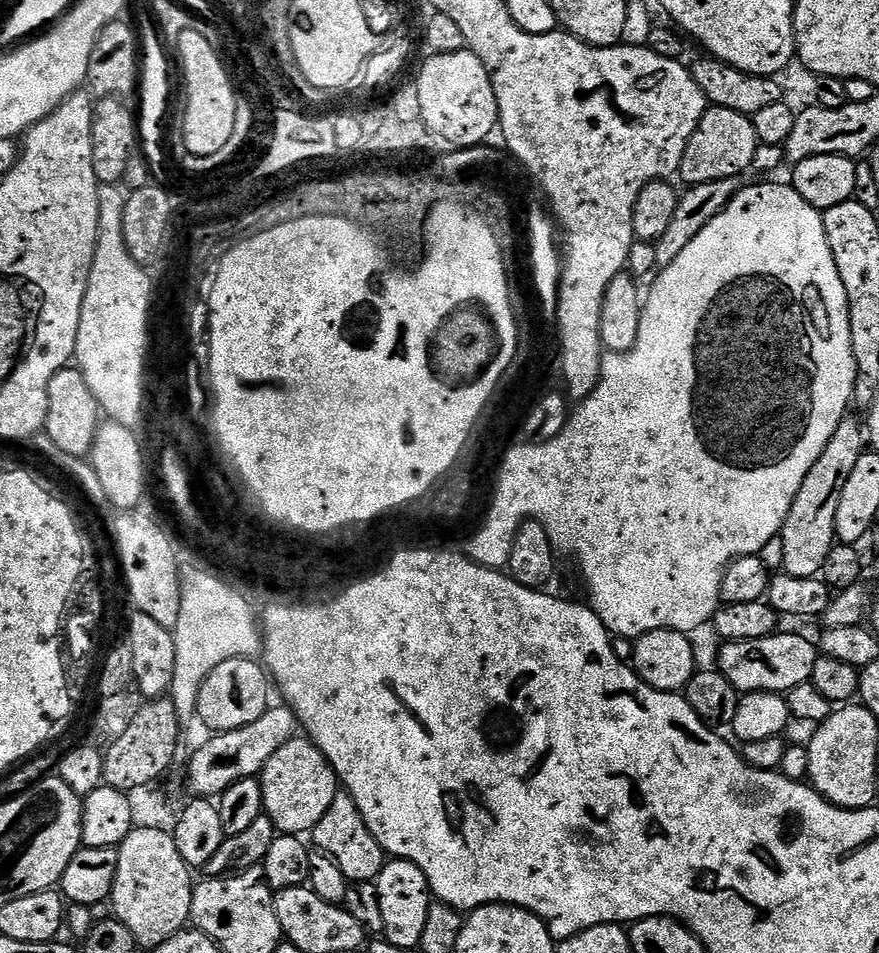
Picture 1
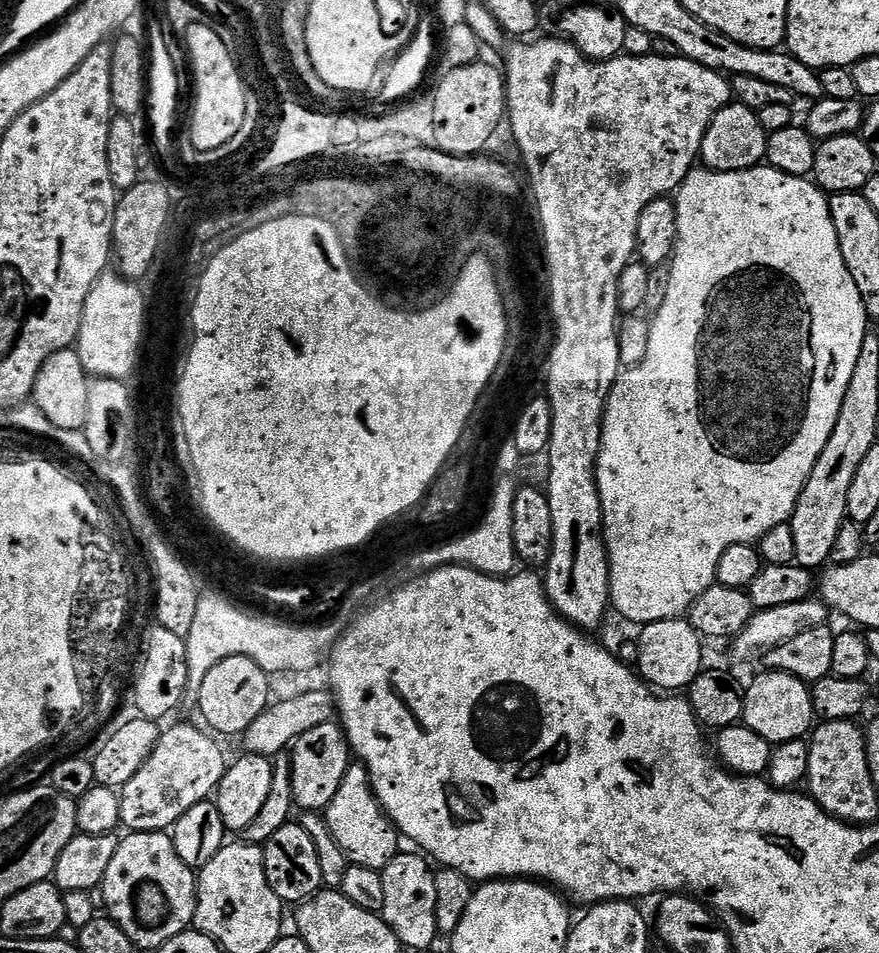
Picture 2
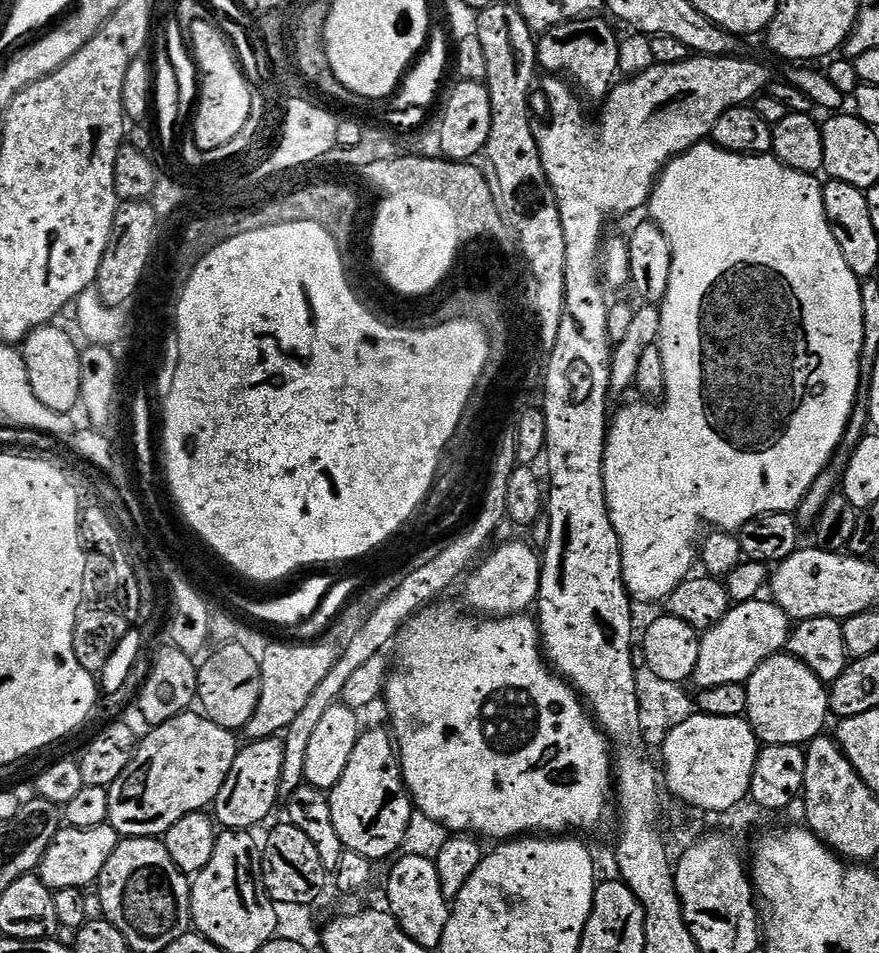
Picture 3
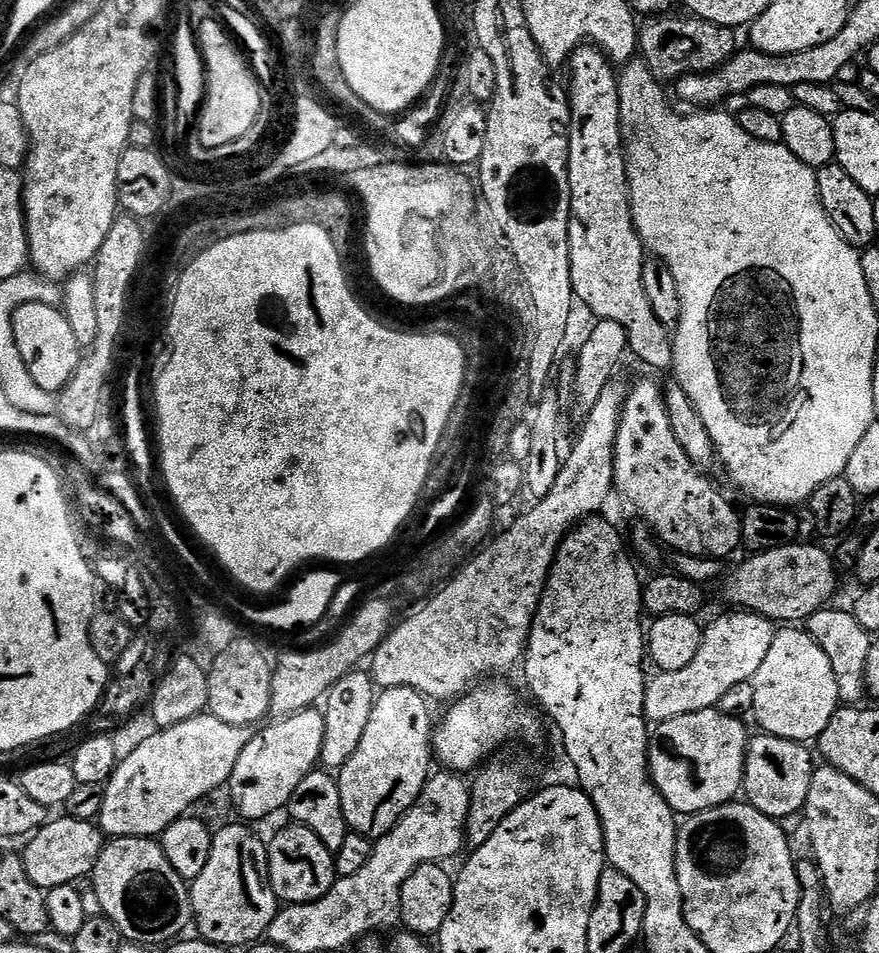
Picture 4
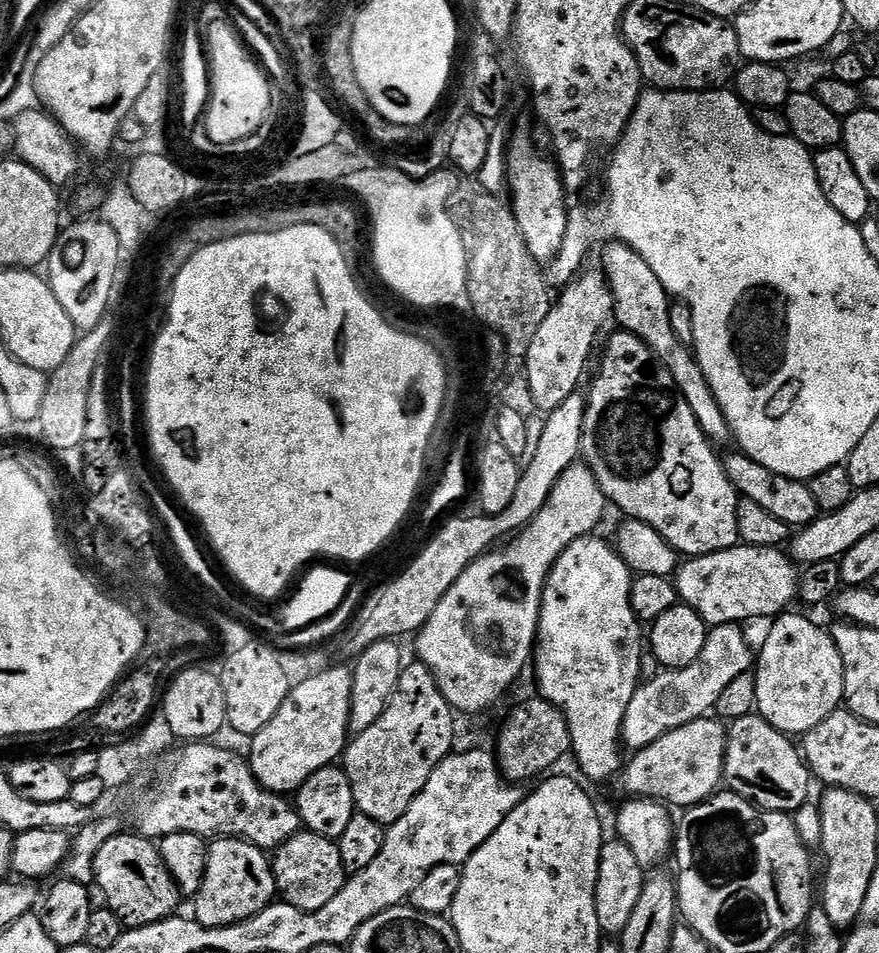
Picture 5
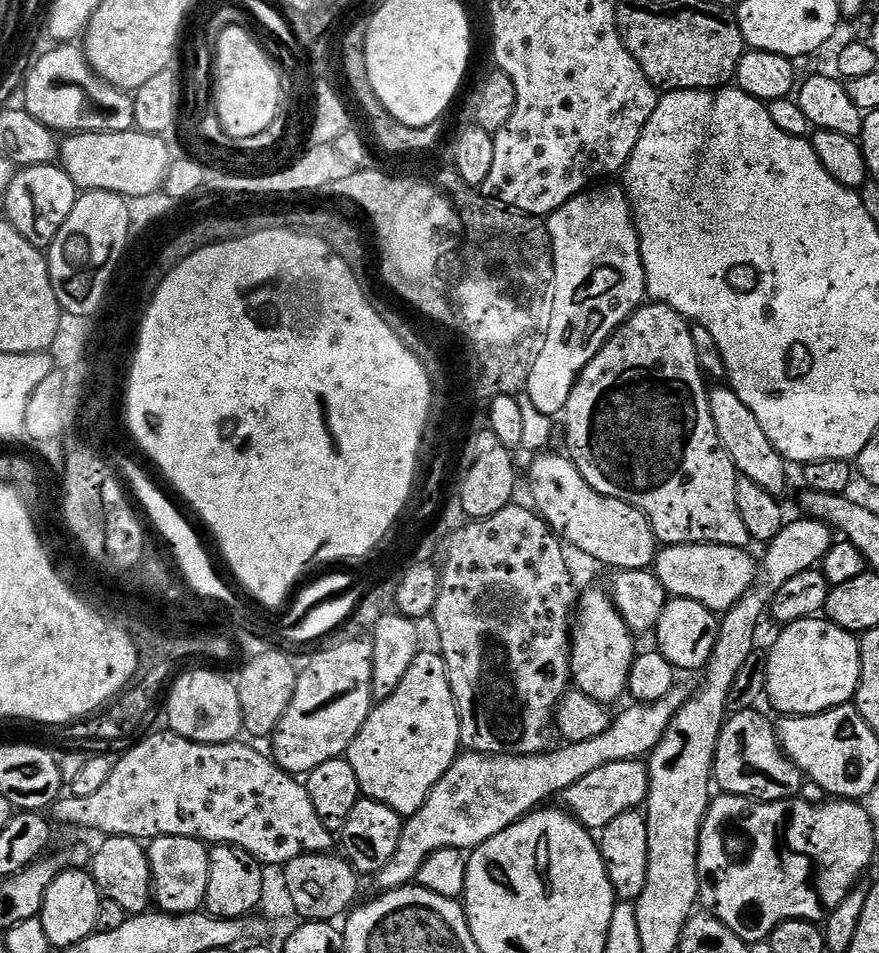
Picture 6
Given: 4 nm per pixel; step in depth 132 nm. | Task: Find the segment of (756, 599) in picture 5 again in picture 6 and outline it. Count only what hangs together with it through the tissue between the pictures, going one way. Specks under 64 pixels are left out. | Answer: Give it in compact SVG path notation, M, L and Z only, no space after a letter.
M670 544L656 553L654 571L669 597L700 602L710 611L723 614L731 610L756 582L758 564L743 548L717 544Z

